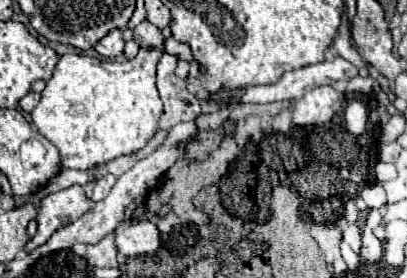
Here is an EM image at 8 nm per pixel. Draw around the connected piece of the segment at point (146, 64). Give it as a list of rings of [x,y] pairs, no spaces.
[[[140,48],[138,56],[126,62],[104,62],[82,54],[60,56],[30,116],[38,132],[60,150],[64,168],[86,170],[146,146],[162,112],[156,90],[156,66],[162,54],[158,48]]]

